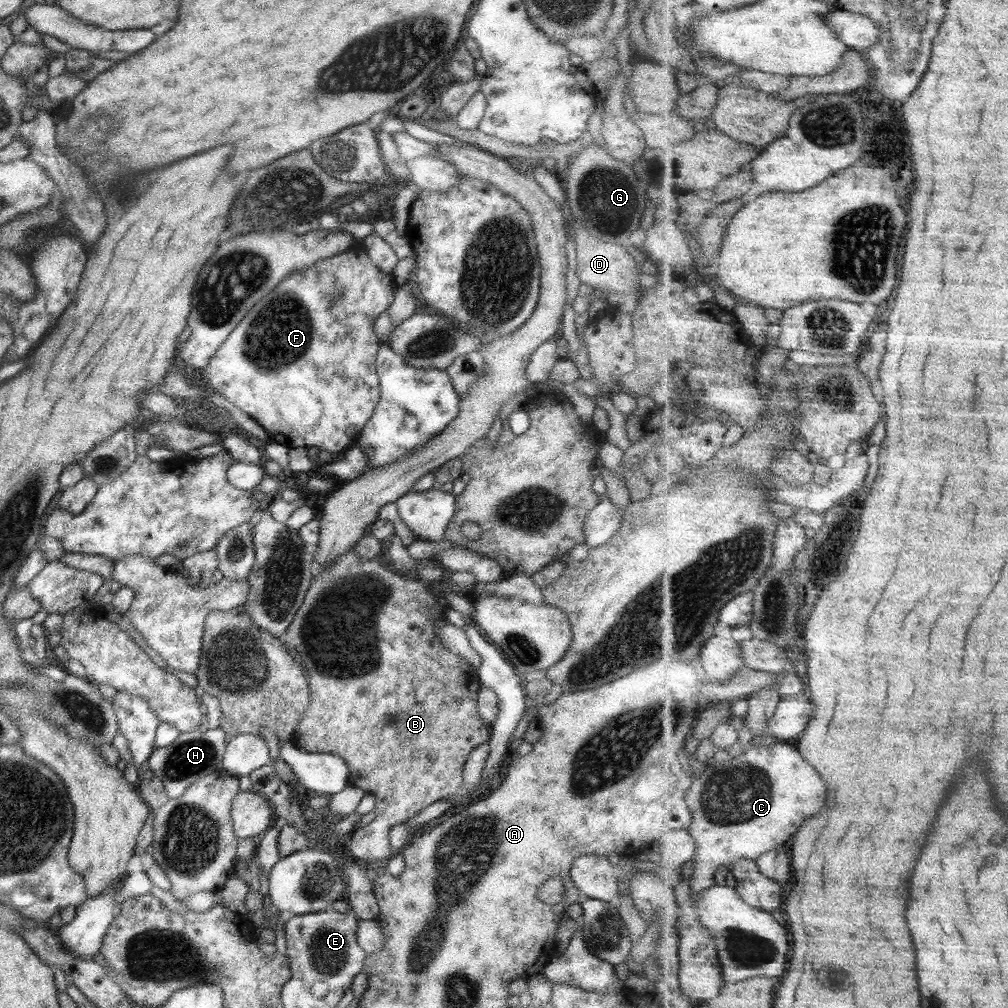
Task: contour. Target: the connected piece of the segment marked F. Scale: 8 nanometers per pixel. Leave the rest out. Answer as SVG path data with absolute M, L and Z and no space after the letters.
M363 244L352 245L343 253L319 260L310 267L281 280L273 290L267 292L267 296L263 296L263 300L257 300L257 304L253 304L253 308L247 312L247 316L242 316L243 320L236 324L236 327L223 339L213 357L196 374L203 380L203 384L210 393L221 394L227 402L231 402L235 408L239 408L241 412L245 412L247 416L253 418L275 443L285 445L288 449L313 446L320 451L338 456L355 444L359 431L369 420L377 404L378 376L375 372L374 361L381 342L373 334L372 326L375 318L386 312L389 303L392 302L395 286L391 274L387 275L371 264L365 255Z

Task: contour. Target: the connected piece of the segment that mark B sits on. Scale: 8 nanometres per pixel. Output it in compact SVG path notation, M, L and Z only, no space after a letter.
M350 546L350 549L337 556L334 563L329 563L322 569L317 569L289 626L283 634L277 637L285 646L295 648L295 654L299 656L305 672L307 672L309 701L307 702L307 709L301 714L299 725L293 730L292 744L301 751L339 756L348 769L346 786L354 786L359 790L363 790L364 794L370 794L373 798L372 811L375 817L367 825L355 828L349 840L350 848L347 848L347 853L363 866L383 865L394 854L390 850L388 840L389 830L392 826L407 823L408 819L416 816L425 806L429 806L432 802L437 802L442 798L450 797L458 791L463 780L462 769L467 755L479 744L487 743L491 734L490 727L483 724L476 712L476 697L480 688L476 670L470 668L463 659L460 659L446 646L443 646L430 621L432 620L432 612L434 612L434 616L444 616L445 607L445 604L436 602L433 594L429 594L423 588L423 584L419 584L415 580L405 580L405 578L397 576L396 572L389 572L389 570L381 568L381 565L372 558L359 558L355 554L354 546Z

